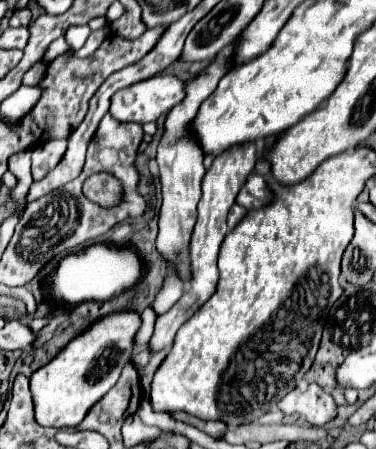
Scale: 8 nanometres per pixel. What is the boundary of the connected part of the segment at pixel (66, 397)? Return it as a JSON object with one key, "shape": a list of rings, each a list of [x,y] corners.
{"shape":[[[133,310],[115,312],[95,322],[85,334],[71,340],[65,350],[47,366],[31,376],[31,394],[35,402],[35,420],[41,426],[73,428],[89,408],[99,402],[119,380],[121,368],[131,360],[133,336],[139,328],[139,314]]]}

